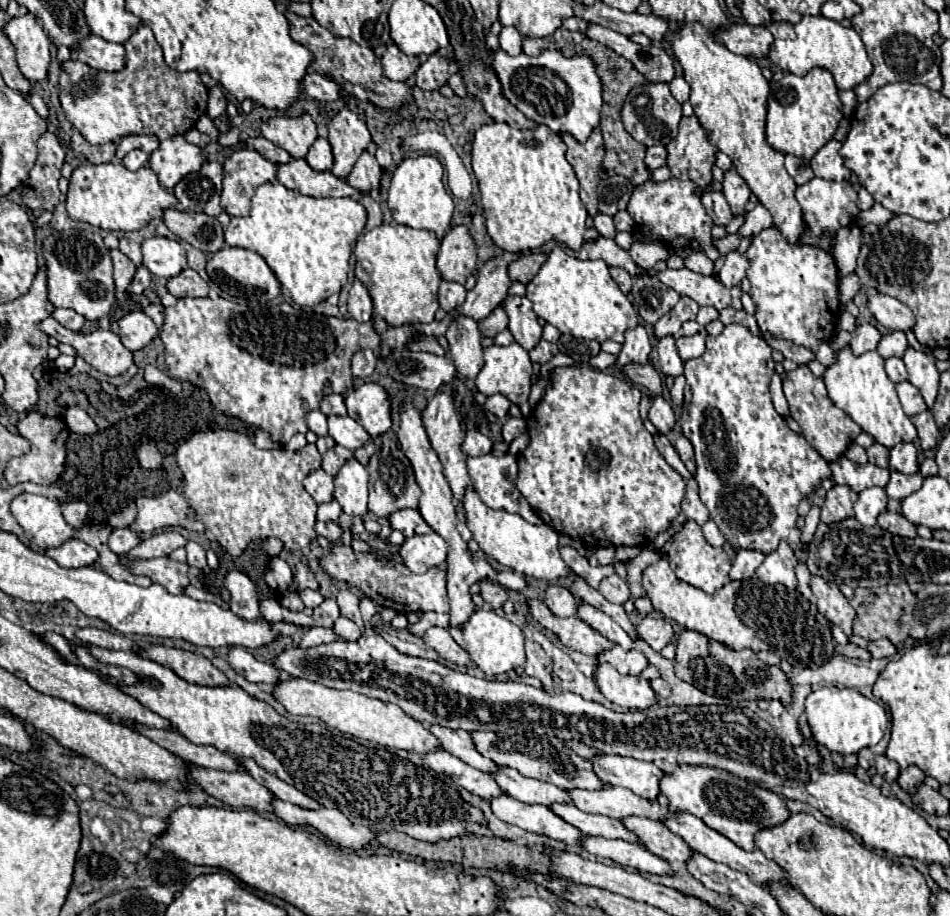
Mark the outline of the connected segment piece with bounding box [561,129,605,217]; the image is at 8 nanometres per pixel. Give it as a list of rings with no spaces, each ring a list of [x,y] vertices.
[[[595,129],[587,143],[575,141],[571,135],[561,135],[567,145],[567,161],[577,173],[577,179],[581,183],[581,201],[591,217],[595,217],[597,211],[597,185],[599,185],[599,167],[605,155],[603,149],[603,137],[601,129]]]

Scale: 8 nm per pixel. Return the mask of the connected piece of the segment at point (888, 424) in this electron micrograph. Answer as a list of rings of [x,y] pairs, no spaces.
[[[845,347],[837,351],[837,363],[825,371],[823,381],[827,385],[831,401],[839,409],[843,409],[867,435],[871,435],[875,443],[881,443],[883,447],[893,449],[901,441],[913,443],[917,439],[917,431],[911,419],[903,413],[901,403],[897,399],[895,383],[887,377],[883,363],[885,361],[877,351],[867,351],[855,357],[851,349]]]

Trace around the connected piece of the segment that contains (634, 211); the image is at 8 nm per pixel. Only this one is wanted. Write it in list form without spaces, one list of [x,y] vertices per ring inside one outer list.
[[[671,177],[671,179],[663,181],[663,183],[647,181],[647,183],[639,185],[639,187],[635,187],[627,211],[633,215],[637,225],[645,225],[645,229],[655,233],[661,241],[671,241],[671,239],[679,237],[679,235],[699,239],[703,253],[709,259],[717,261],[719,251],[713,247],[713,237],[711,237],[713,221],[709,219],[709,215],[705,213],[699,197],[695,195],[693,181],[679,181],[675,177]]]

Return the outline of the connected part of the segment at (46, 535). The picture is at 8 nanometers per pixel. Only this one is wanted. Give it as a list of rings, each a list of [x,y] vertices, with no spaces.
[[[23,493],[13,499],[11,513],[23,527],[25,537],[39,551],[47,551],[63,545],[63,541],[75,539],[77,529],[67,525],[61,515],[59,501],[47,499],[43,495]]]

